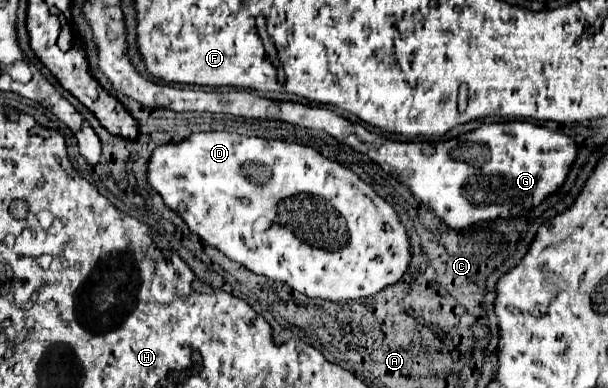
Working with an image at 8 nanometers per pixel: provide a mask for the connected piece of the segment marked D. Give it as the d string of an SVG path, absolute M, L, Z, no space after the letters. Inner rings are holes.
M199 132L199 134L193 134L189 140L183 140L179 144L163 144L153 152L151 162L149 162L149 184L161 194L163 202L187 222L189 230L195 232L203 242L219 248L225 256L247 266L251 272L267 276L271 280L287 282L293 290L303 292L309 298L323 298L323 300L339 302L339 300L357 300L357 298L373 296L381 292L383 288L399 282L411 262L409 236L397 212L393 210L393 206L387 200L383 200L367 182L363 182L349 168L321 156L309 146L301 146L301 144L285 142L285 140L247 138L233 132Z

